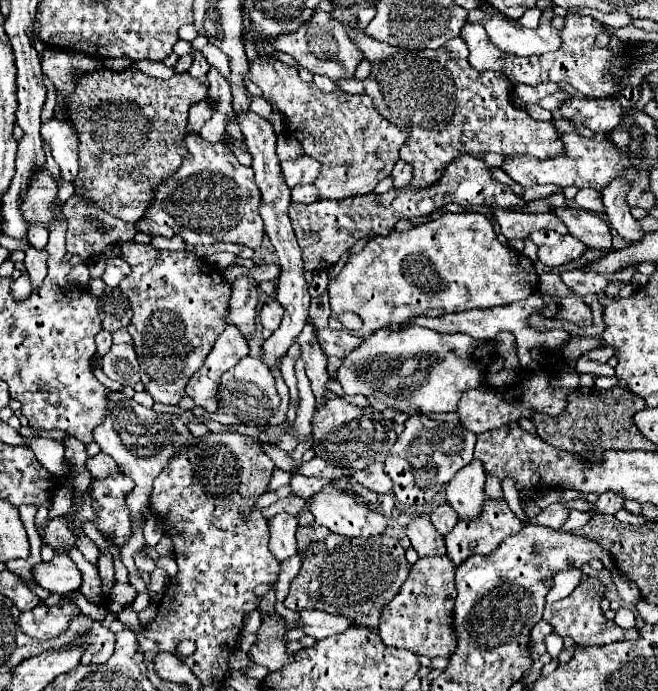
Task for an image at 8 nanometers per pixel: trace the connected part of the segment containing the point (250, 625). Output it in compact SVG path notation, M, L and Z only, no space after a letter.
M258 609L251 612L251 614L248 614L244 620L244 625L245 625L244 629L246 629L250 633L257 634L261 625L260 617L261 616L260 616Z

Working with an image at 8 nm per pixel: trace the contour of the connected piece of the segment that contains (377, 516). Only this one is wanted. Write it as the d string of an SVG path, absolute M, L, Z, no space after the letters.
M341 476L341 478L333 478L327 486L323 486L321 492L313 494L309 498L309 510L315 516L315 522L321 526L327 526L333 534L341 534L341 536L377 536L383 534L383 530L387 528L387 520L381 512L371 510L369 504L359 504L355 498L359 496L353 486L351 486L351 476Z

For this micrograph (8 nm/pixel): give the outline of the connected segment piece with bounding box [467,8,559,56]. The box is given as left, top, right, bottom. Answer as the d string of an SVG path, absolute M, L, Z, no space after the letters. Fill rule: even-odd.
M473 8L467 14L467 24L481 24L489 34L489 42L503 52L517 56L545 54L559 48L559 32L551 26L553 8L543 10L541 24L531 30L521 26L517 20L509 20L501 12L485 12L481 8Z

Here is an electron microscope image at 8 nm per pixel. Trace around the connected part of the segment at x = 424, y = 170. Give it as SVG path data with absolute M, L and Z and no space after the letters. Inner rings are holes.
M343 24L353 44L363 52L365 60L371 62L371 74L365 80L353 78L341 78L337 86L343 92L349 94L367 94L373 98L373 104L377 112L387 118L391 124L409 130L409 140L401 146L399 158L413 164L413 188L425 188L439 180L445 166L457 158L459 154L473 154L475 158L483 158L485 152L497 152L497 154L531 154L535 158L555 158L561 154L561 132L557 132L557 126L549 122L537 122L533 120L525 110L511 104L511 92L513 84L505 74L501 72L479 72L469 66L467 54L469 48L465 46L463 38L453 38L445 46L437 50L401 50L399 46L385 46L385 42L377 42L375 38L369 38L361 28L353 24Z

